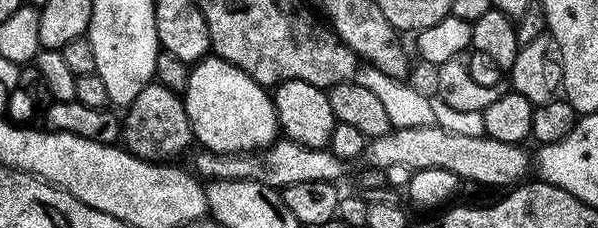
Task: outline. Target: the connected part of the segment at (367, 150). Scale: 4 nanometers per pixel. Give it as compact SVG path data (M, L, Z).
M436 125L426 127L410 127L409 129L393 128L391 133L381 137L371 138L365 144L363 160L371 168L387 169L394 163L402 163L403 166L412 170L421 169L444 169L453 172L461 182L477 181L480 185L508 185L504 187L515 187L525 180L530 173L530 153L524 145L511 145L510 143L498 143L498 139L490 139L483 135L471 137L468 133L451 133L448 129L440 129Z

